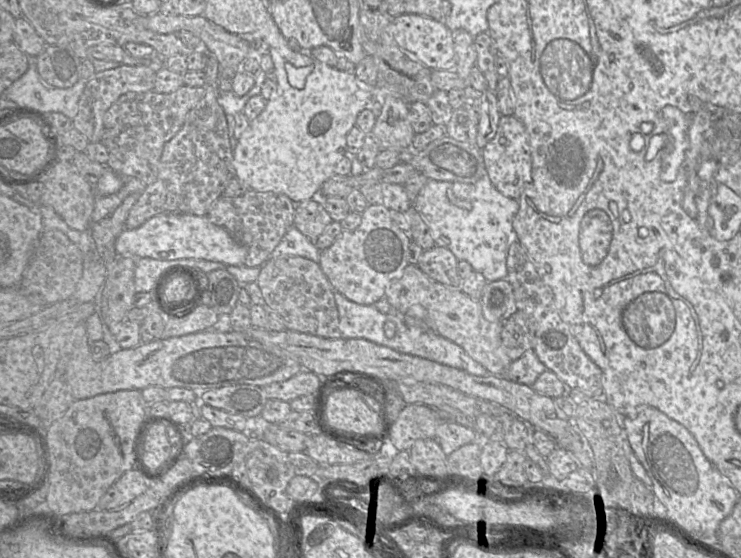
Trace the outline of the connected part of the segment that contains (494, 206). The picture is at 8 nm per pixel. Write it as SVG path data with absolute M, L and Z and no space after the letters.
M487 175L475 183L429 179L413 200L411 208L426 222L435 247L449 249L458 261L467 261L488 282L506 279L508 251L518 241L513 219L520 204L517 199L499 192Z

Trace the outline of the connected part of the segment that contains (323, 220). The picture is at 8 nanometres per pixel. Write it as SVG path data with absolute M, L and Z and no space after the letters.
M314 198L297 204L293 227L314 242L332 221L320 199Z

